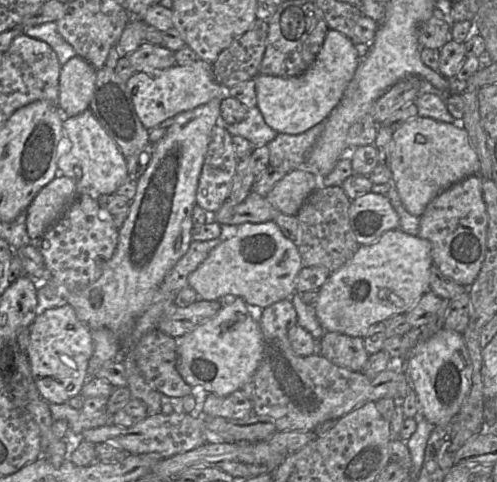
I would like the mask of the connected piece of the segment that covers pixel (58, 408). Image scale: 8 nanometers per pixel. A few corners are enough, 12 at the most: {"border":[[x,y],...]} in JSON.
{"border":[[87,397],[80,409],[49,403],[53,421],[81,436],[112,425],[108,397]]}

